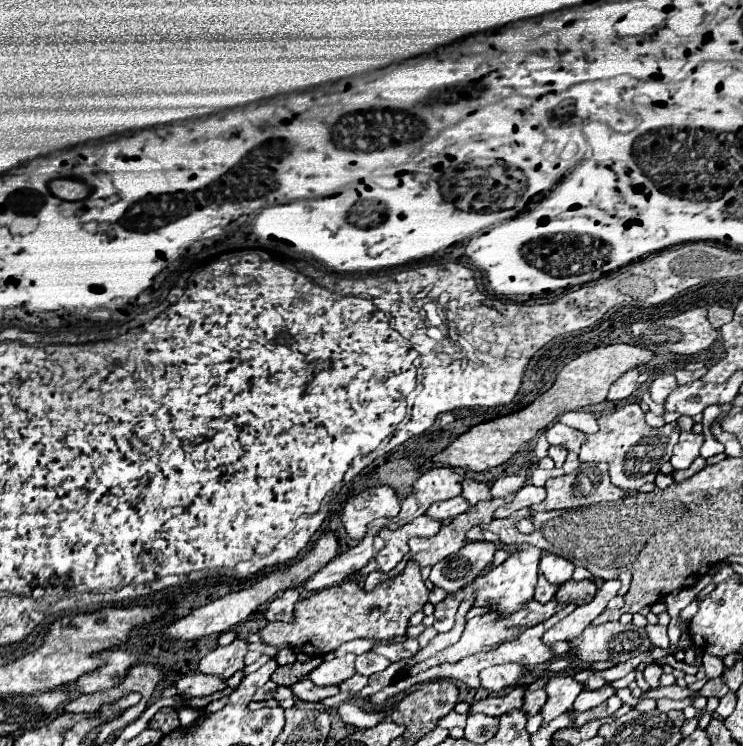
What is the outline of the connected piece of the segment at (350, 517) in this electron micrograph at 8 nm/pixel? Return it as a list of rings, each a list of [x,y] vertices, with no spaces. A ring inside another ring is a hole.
[[[376,486],[352,496],[342,508],[342,522],[348,536],[360,542],[366,526],[376,518],[394,518],[400,512],[400,500],[388,486]]]

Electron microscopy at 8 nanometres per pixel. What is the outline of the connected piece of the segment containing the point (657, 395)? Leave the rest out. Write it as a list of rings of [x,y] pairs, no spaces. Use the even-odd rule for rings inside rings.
[[[668,374],[668,376],[658,376],[652,384],[650,384],[650,396],[652,396],[652,400],[654,402],[658,402],[658,404],[664,404],[664,400],[666,400],[666,396],[676,388],[678,384],[676,384],[676,378],[672,376],[672,374]]]

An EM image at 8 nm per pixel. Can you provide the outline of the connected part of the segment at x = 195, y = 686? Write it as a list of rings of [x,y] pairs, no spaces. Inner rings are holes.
[[[190,674],[190,676],[184,676],[174,686],[178,688],[180,694],[184,694],[188,698],[214,694],[214,692],[226,688],[224,680],[220,680],[218,676],[208,676],[208,674]]]

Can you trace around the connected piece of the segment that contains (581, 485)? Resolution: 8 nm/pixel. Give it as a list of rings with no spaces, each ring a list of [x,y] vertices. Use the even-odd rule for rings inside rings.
[[[582,462],[572,474],[564,474],[558,478],[552,478],[546,482],[546,500],[532,506],[532,510],[558,510],[558,508],[578,508],[578,506],[590,506],[606,500],[620,500],[626,496],[626,490],[620,486],[610,484],[608,464],[594,464],[594,462]]]

